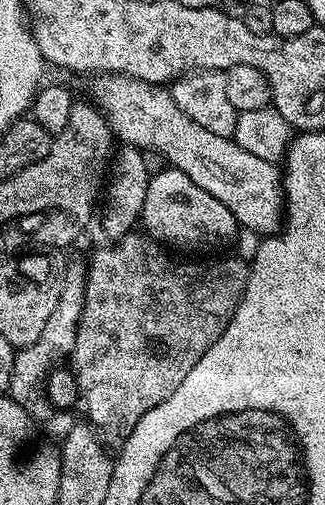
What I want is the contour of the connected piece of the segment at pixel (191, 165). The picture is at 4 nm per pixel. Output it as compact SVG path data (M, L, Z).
M99 73L94 82L93 101L96 103L106 122L110 126L110 133L119 143L137 147L143 150L155 150L165 156L167 163L173 169L182 170L185 176L199 188L214 196L232 212L243 231L251 230L257 236L269 236L279 229L284 222L284 191L282 188L282 174L275 163L260 160L260 156L252 156L252 152L244 152L240 144L231 138L216 136L199 124L193 123L188 116L180 112L169 89L161 85L145 82L127 74Z

